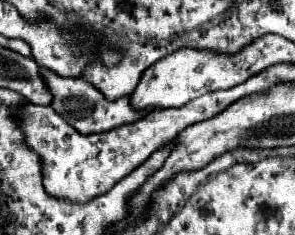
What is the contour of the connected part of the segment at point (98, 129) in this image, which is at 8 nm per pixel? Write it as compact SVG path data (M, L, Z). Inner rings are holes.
M45 69L45 77L49 79L49 89L53 91L53 109L71 125L75 127L79 133L103 133L103 131L109 131L113 127L119 127L123 123L129 123L129 121L137 121L141 117L145 117L147 113L151 113L153 109L145 109L145 111L137 111L131 107L129 103L129 97L121 97L121 99L115 99L115 101L109 101L105 99L105 95L93 87L89 81L85 79L67 79L67 77L59 77L55 75L53 71Z

